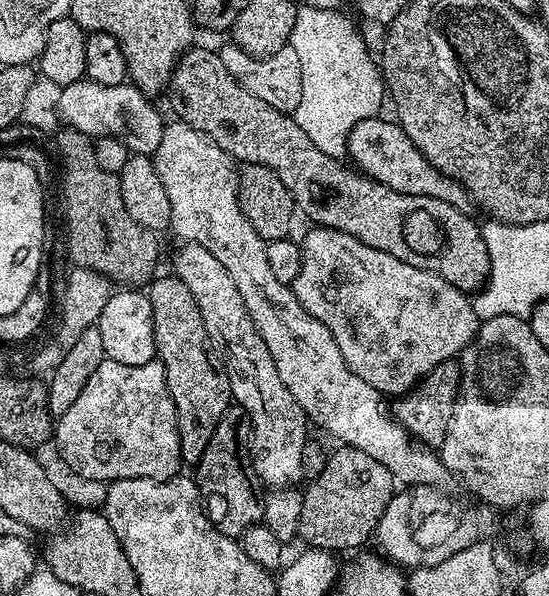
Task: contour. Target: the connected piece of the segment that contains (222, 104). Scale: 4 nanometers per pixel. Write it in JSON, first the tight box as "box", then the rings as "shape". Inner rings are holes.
{"box":[169,44,491,292],"shape":[[[199,44],[192,45],[190,50],[187,50],[179,57],[179,62],[169,79],[170,93],[175,93],[175,110],[178,117],[185,123],[189,124],[197,132],[201,132],[206,138],[209,138],[213,144],[217,144],[235,159],[239,164],[261,164],[265,168],[269,168],[273,172],[277,172],[277,176],[281,176],[281,184],[285,184],[285,188],[289,188],[289,192],[293,196],[298,213],[303,214],[307,218],[312,218],[312,223],[320,226],[328,226],[331,230],[340,230],[346,234],[352,234],[354,238],[360,238],[365,244],[369,244],[378,250],[389,252],[393,256],[397,256],[397,260],[401,260],[405,264],[413,264],[422,270],[433,272],[437,276],[441,276],[449,284],[453,284],[458,290],[464,292],[475,292],[486,283],[487,275],[491,269],[489,264],[489,252],[485,248],[485,240],[483,239],[483,231],[480,223],[475,223],[468,211],[458,210],[453,208],[453,204],[445,204],[445,200],[437,200],[433,196],[409,196],[397,192],[393,188],[389,188],[385,184],[375,182],[361,172],[356,172],[350,165],[342,166],[344,163],[337,158],[325,156],[325,152],[321,152],[321,148],[317,148],[313,144],[313,140],[309,140],[309,136],[305,136],[305,132],[301,129],[301,124],[297,124],[297,120],[286,110],[278,110],[273,108],[273,104],[265,104],[265,100],[260,100],[257,96],[253,96],[253,92],[246,90],[244,86],[237,80],[233,80],[233,76],[229,76],[229,68],[225,68],[225,64],[221,64],[218,53],[213,49],[206,50],[205,47]]]}

